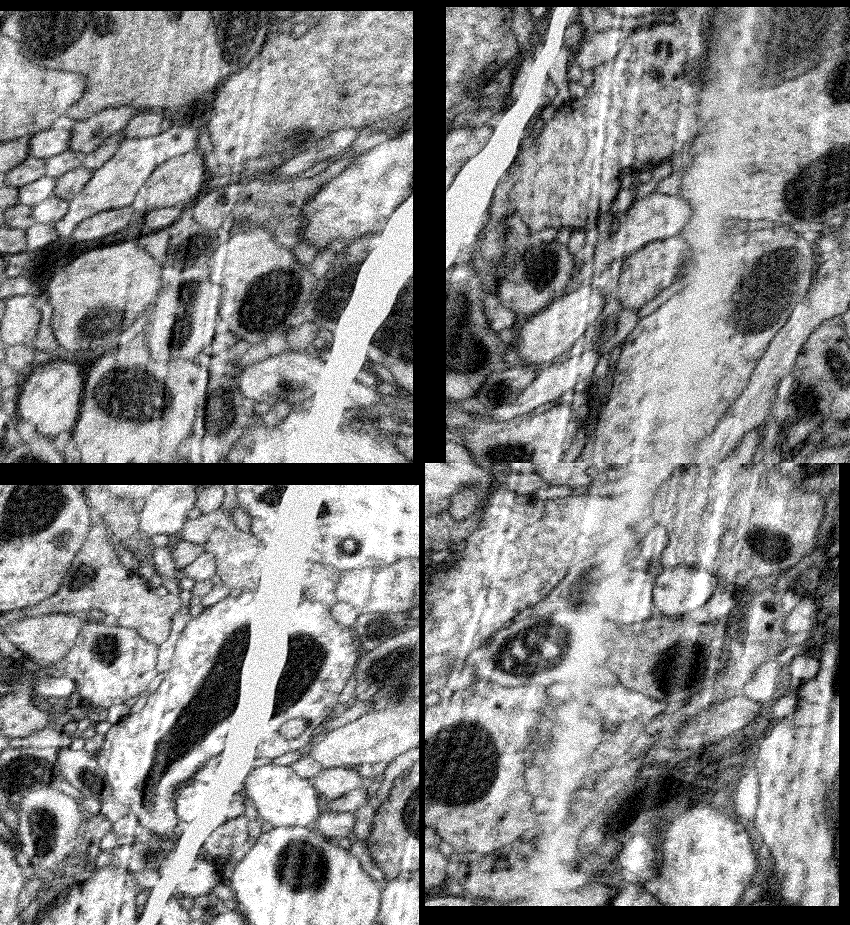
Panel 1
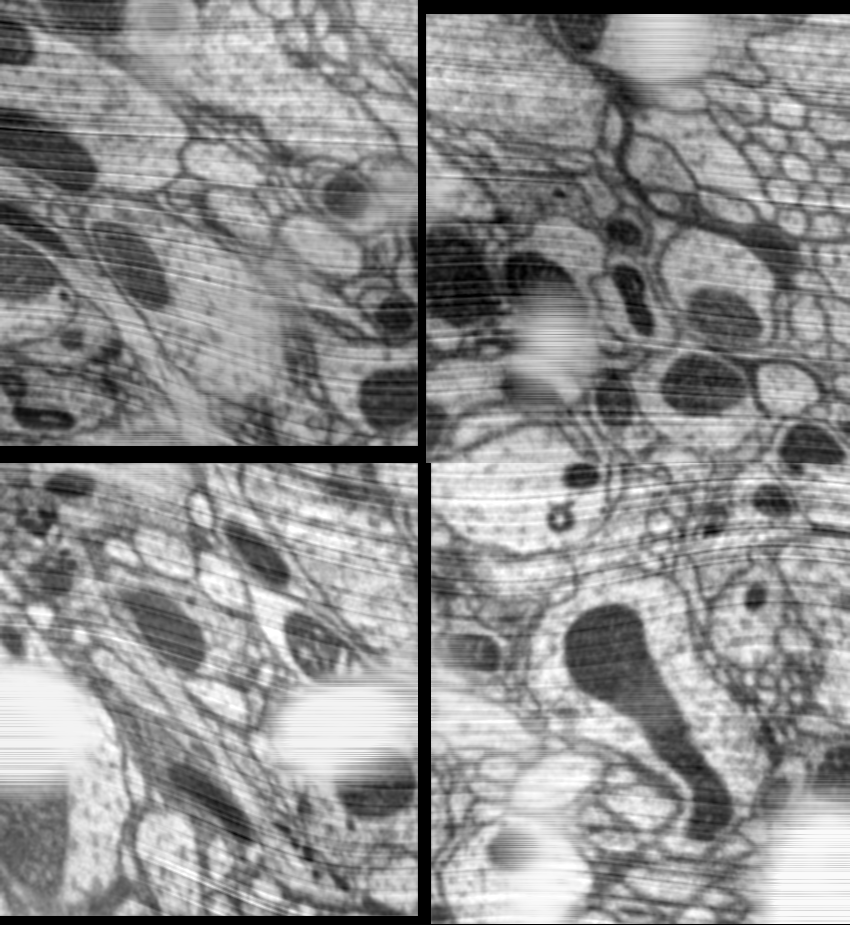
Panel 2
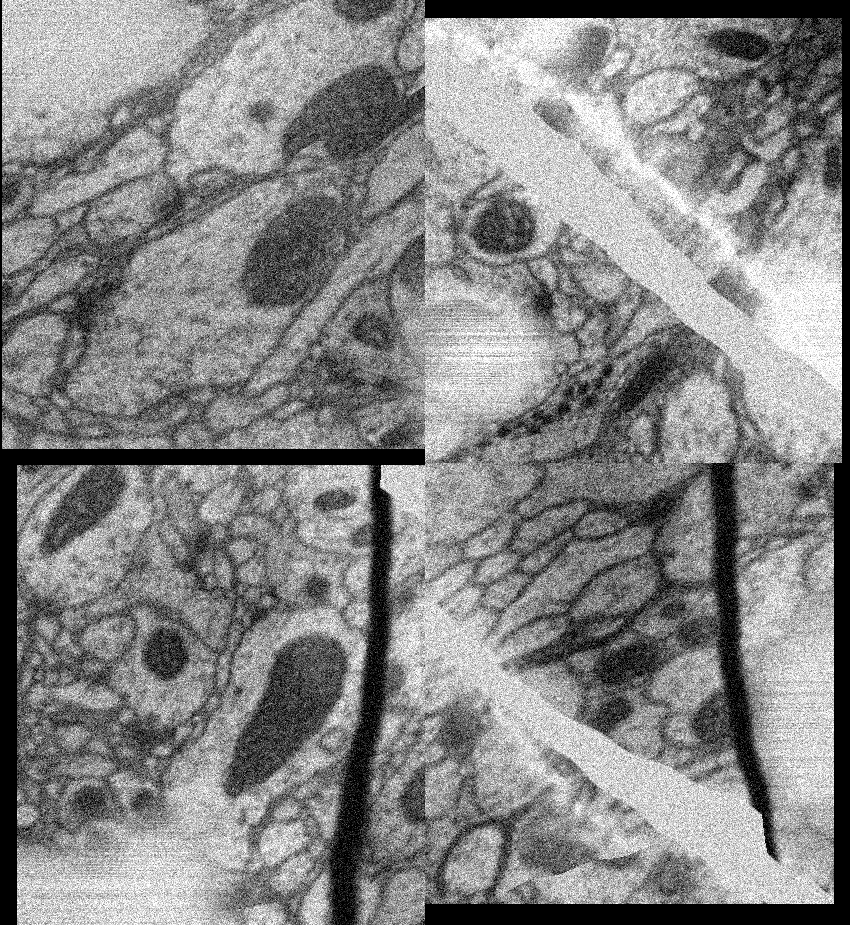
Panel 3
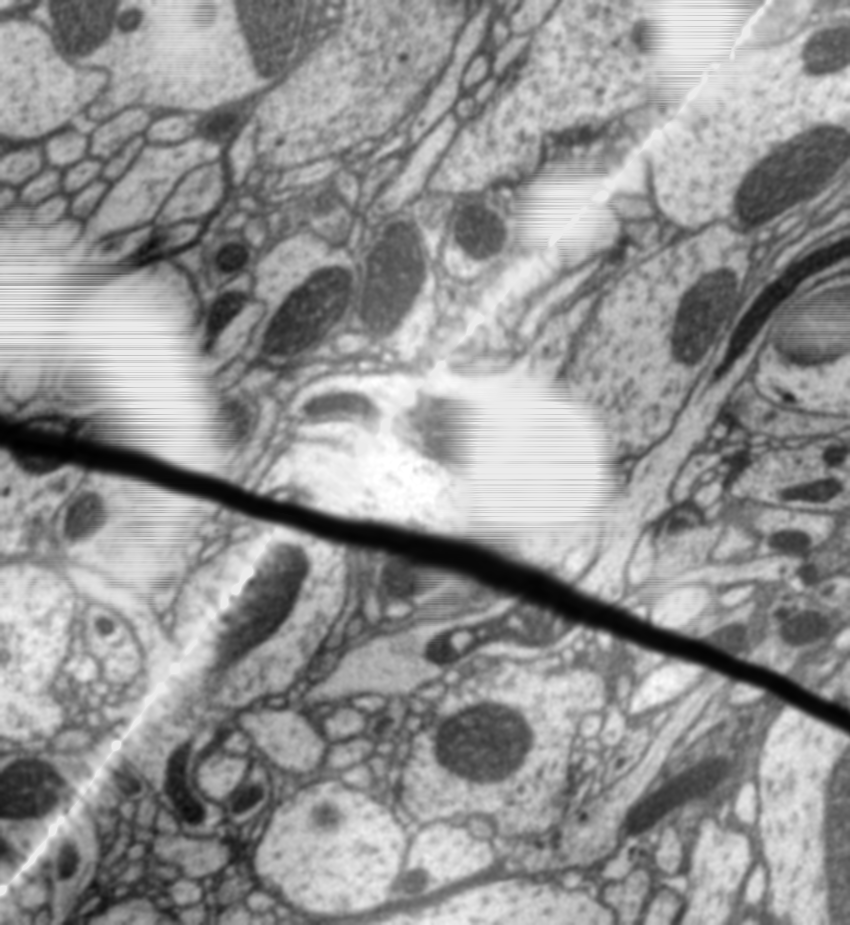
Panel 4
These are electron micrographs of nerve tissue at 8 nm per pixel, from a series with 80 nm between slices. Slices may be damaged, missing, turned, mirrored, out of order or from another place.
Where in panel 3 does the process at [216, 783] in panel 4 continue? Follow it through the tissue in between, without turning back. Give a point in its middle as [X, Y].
[279, 841]

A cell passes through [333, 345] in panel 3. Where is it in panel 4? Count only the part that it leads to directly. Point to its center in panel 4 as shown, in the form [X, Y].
[748, 410]

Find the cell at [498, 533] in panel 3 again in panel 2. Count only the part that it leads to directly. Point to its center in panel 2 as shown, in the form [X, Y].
[788, 112]

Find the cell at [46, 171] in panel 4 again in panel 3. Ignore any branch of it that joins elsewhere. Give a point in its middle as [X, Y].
[458, 576]

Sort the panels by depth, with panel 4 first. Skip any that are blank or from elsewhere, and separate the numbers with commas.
4, 2, 1, 3

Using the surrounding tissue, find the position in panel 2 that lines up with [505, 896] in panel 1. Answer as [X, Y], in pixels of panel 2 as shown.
[317, 901]

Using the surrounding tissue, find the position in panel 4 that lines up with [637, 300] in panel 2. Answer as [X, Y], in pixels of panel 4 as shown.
[210, 334]

